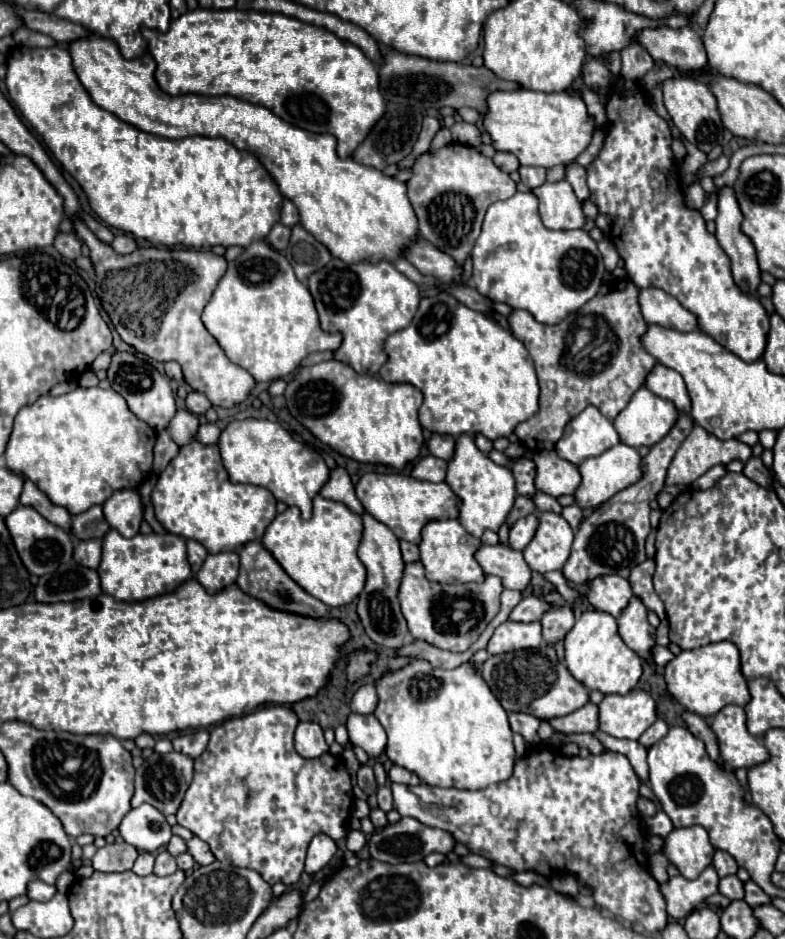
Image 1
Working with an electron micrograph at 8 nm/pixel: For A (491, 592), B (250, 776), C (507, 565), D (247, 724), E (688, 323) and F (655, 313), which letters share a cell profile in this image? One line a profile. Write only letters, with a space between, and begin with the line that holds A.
A
B D
C
E F

